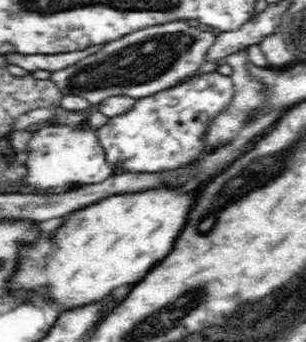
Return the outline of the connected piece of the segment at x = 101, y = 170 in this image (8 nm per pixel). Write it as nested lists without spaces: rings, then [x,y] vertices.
[[[81,124],[41,127],[33,133],[26,145],[25,152],[28,164],[27,182],[31,187],[65,187],[76,184],[77,187],[104,182],[114,172],[105,161],[101,145],[98,145],[97,130],[84,129]]]

